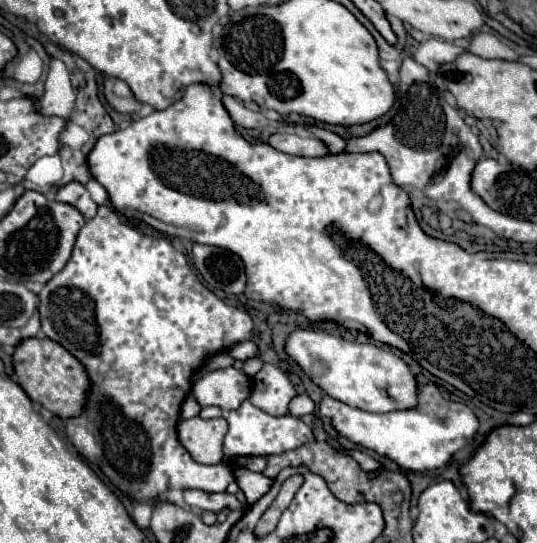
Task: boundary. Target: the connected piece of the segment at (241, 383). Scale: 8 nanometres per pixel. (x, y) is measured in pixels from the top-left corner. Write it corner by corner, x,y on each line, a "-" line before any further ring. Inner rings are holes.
237,368
213,370
201,376
193,394
201,406
217,406
221,410
237,410
251,394
251,378

